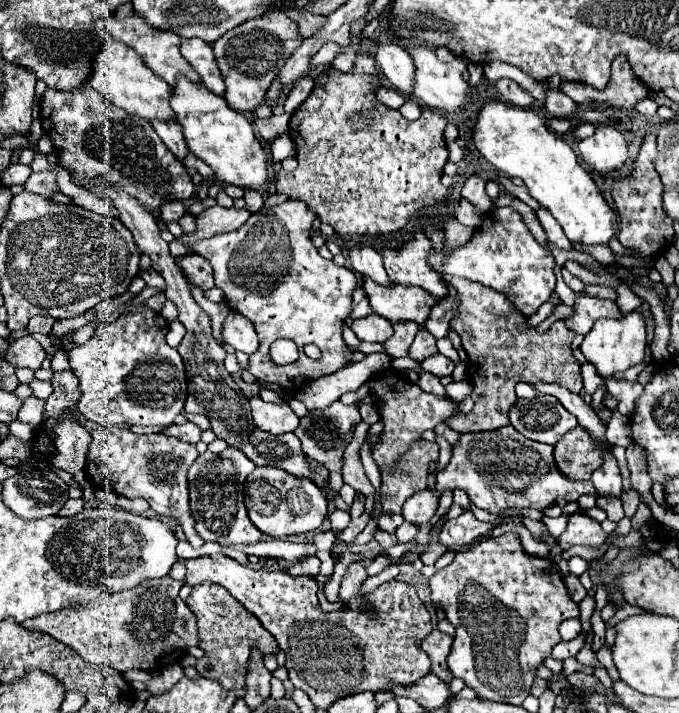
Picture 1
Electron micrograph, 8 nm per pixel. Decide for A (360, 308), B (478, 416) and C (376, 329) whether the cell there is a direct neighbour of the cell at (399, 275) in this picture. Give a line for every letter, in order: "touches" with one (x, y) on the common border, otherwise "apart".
A: apart
B: touches (442, 279)
C: apart

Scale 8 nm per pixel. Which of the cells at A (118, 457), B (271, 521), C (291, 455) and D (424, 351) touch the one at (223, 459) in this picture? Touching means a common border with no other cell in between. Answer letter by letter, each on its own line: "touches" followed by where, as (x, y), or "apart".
A: touches (188, 501)
B: touches (246, 508)
C: touches (247, 457)
D: apart

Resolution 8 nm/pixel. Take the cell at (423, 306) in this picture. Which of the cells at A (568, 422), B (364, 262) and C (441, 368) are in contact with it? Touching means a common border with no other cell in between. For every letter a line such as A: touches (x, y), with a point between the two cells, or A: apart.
A: apart
B: touches (375, 281)
C: apart

